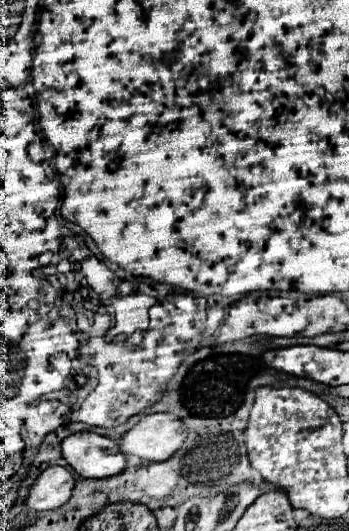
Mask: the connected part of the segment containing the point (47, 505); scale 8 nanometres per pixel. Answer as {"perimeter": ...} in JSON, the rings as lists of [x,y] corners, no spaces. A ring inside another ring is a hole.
{"perimeter":[[[50,466],[46,468],[36,484],[30,488],[30,498],[26,506],[36,512],[46,512],[46,510],[56,510],[64,506],[74,488],[74,476],[70,470],[64,466]]]}

